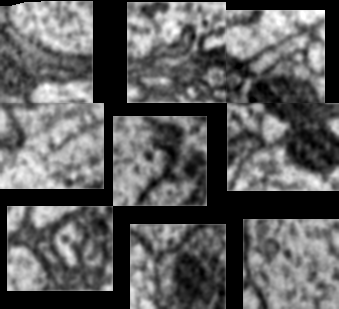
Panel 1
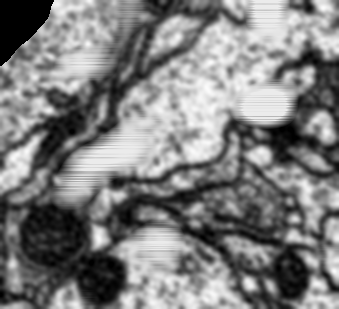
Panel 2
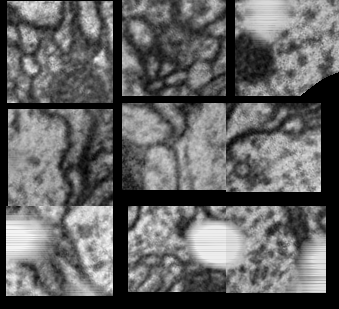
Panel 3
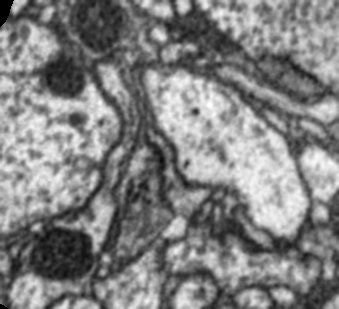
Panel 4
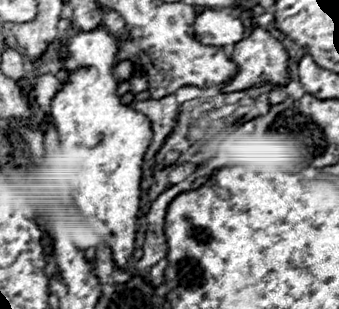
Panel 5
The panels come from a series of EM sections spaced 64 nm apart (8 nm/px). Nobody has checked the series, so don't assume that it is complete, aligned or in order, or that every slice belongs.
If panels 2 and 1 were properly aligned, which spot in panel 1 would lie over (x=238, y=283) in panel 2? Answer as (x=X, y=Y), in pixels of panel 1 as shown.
(x=258, y=296)

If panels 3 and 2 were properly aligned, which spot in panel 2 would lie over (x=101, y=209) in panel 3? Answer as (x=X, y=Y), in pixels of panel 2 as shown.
(x=189, y=83)

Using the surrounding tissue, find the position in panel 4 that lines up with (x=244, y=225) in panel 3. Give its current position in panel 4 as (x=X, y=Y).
(x=264, y=21)

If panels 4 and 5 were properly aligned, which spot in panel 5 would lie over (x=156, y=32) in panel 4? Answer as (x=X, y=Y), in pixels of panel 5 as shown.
(x=91, y=262)

